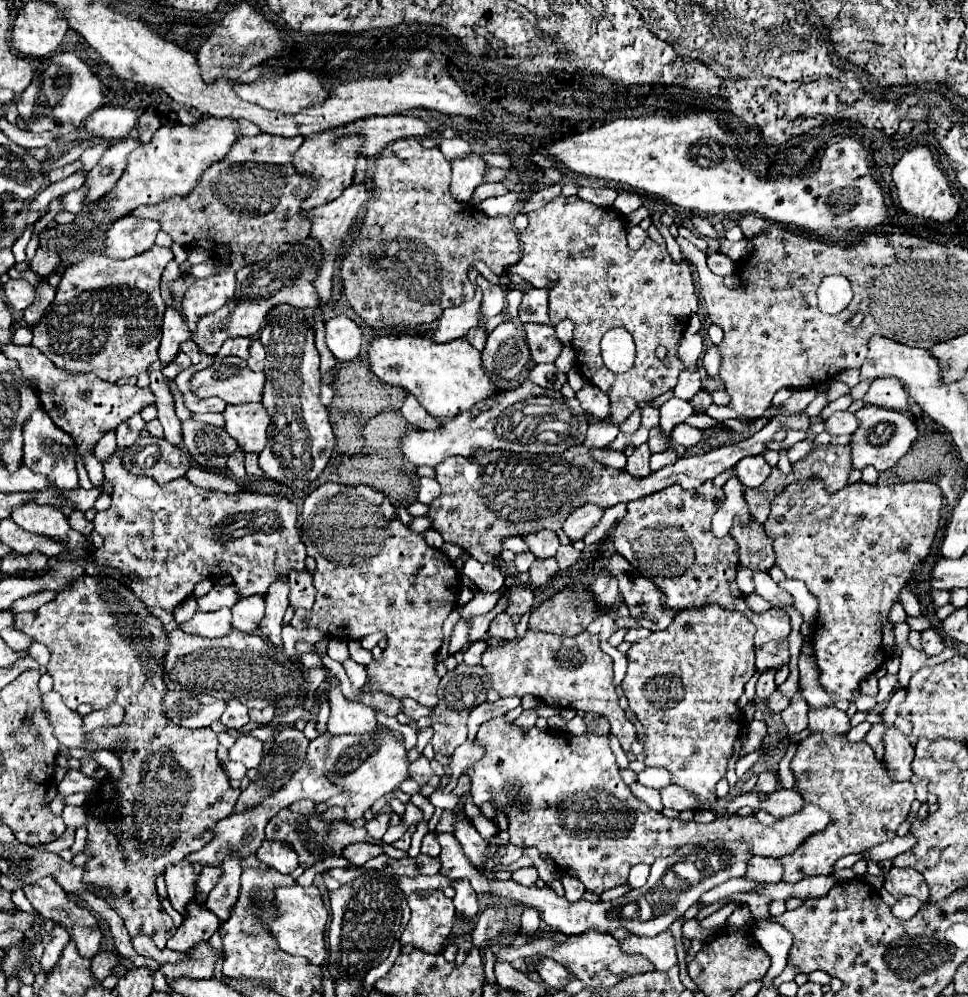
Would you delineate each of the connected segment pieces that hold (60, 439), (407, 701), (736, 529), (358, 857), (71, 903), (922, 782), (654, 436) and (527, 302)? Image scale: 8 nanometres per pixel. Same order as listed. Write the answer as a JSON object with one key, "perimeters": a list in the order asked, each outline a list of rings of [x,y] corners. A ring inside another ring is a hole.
{"perimeters":[[[[41,408],[31,414],[27,424],[23,424],[23,438],[25,438],[25,456],[23,464],[31,468],[37,474],[43,474],[53,486],[61,490],[77,490],[79,488],[79,478],[75,470],[75,442],[65,434],[55,428],[53,420],[43,412]]],[[[403,698],[403,700],[401,700],[401,712],[407,714],[409,718],[413,718],[413,720],[419,720],[419,718],[423,718],[423,716],[429,716],[429,714],[431,714],[431,708],[421,706],[419,702],[415,702],[415,700],[411,700],[411,698]]],[[[735,520],[731,536],[737,540],[739,564],[743,568],[769,572],[769,568],[775,566],[773,546],[761,524],[755,524],[755,520],[751,520],[751,524],[743,528],[739,520]]],[[[357,842],[357,844],[349,844],[345,850],[343,850],[343,856],[355,864],[355,866],[363,866],[367,860],[375,858],[383,854],[383,848],[381,846],[375,846],[375,844],[367,844],[367,842]]],[[[47,876],[43,880],[37,880],[35,884],[27,886],[25,888],[25,896],[29,898],[29,902],[33,904],[33,908],[35,908],[37,914],[41,914],[47,920],[53,920],[53,922],[61,924],[69,932],[71,940],[77,946],[77,952],[83,958],[89,958],[91,960],[101,950],[101,930],[97,926],[97,920],[89,914],[89,910],[79,908],[75,904],[75,900],[69,898],[69,894],[65,894],[63,888],[59,888],[59,884],[55,884],[55,880],[51,880],[51,876]]],[[[913,776],[913,778],[911,778],[911,784],[915,786],[917,800],[919,800],[919,802],[925,802],[925,800],[927,800],[927,784],[929,784],[929,780],[919,778],[919,776]]],[[[659,426],[649,430],[647,446],[649,446],[649,450],[651,450],[653,454],[655,454],[655,452],[665,452],[665,450],[675,450],[679,456],[685,456],[685,448],[679,446],[679,444],[675,444],[675,442],[671,440],[671,436],[665,436]]],[[[529,288],[521,300],[519,320],[521,322],[533,322],[533,324],[550,324],[548,294],[549,288],[543,288],[543,290]]]]}

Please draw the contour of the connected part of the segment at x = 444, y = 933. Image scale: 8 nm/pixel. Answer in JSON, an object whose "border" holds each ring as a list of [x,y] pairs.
{"border":[[[435,890],[431,896],[419,896],[419,892],[411,892],[409,907],[411,918],[399,942],[403,946],[411,944],[415,950],[441,954],[455,918],[453,900],[441,890]]]}

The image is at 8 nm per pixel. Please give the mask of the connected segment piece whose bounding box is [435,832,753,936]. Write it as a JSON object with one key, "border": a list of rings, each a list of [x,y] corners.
{"border":[[[435,832],[437,842],[441,846],[439,855],[441,864],[441,874],[445,874],[451,880],[459,880],[465,878],[471,882],[473,890],[477,894],[487,892],[487,894],[495,894],[499,898],[505,900],[513,900],[513,902],[523,902],[525,906],[535,908],[541,918],[547,922],[547,926],[551,930],[563,932],[563,934],[583,934],[583,932],[615,932],[617,928],[625,928],[633,934],[641,934],[641,936],[655,936],[659,932],[663,932],[665,928],[669,928],[677,918],[681,918],[689,906],[697,904],[701,894],[709,892],[711,888],[727,882],[729,878],[737,878],[745,874],[747,868],[747,860],[753,858],[753,854],[749,852],[747,844],[737,844],[733,842],[729,848],[725,850],[717,850],[715,844],[707,844],[707,848],[679,848],[679,852],[675,852],[673,856],[667,858],[659,858],[655,860],[655,864],[651,866],[651,876],[647,880],[645,886],[631,890],[629,894],[615,898],[611,902],[575,902],[575,904],[567,904],[565,898],[559,898],[549,886],[545,888],[537,888],[537,886],[529,886],[523,888],[521,884],[515,884],[513,880],[507,882],[499,882],[499,880],[489,880],[485,874],[479,874],[479,870],[467,862],[467,856],[459,844],[459,840],[449,834],[449,832]]]}

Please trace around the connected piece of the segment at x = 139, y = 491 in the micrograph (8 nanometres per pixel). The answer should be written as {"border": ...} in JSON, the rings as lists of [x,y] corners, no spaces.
{"border":[[[113,454],[105,462],[103,470],[105,480],[113,484],[113,494],[111,508],[105,512],[97,512],[97,516],[93,518],[95,532],[103,538],[103,546],[93,552],[93,560],[95,566],[117,570],[121,578],[129,578],[131,582],[127,584],[127,588],[147,608],[163,608],[173,614],[177,606],[193,594],[193,586],[211,576],[229,574],[239,598],[245,598],[257,594],[263,596],[273,582],[277,582],[279,578],[287,578],[291,570],[305,570],[307,554],[297,528],[297,508],[287,498],[255,492],[211,492],[193,486],[185,478],[159,486],[149,476],[131,474],[121,464],[121,458],[117,454]]]}

